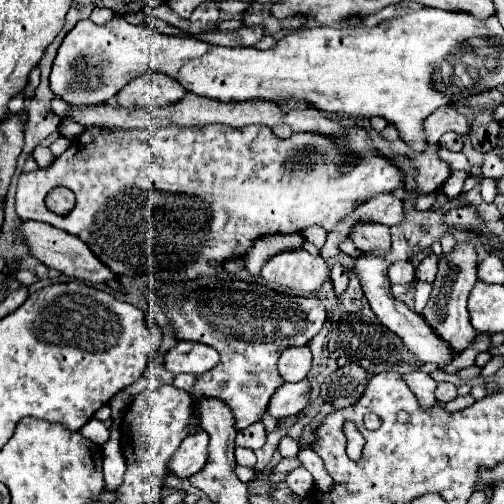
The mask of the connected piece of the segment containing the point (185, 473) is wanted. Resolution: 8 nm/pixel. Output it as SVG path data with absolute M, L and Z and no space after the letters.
M195 432L183 440L183 444L175 450L175 456L171 456L171 474L177 478L189 478L195 472L199 472L207 462L207 444L209 434L207 432Z

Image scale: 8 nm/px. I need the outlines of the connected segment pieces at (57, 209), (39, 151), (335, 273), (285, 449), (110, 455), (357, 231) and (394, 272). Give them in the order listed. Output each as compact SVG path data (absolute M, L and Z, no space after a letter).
M53 188L47 194L47 208L59 216L65 216L73 210L75 196L67 188Z
M37 146L37 148L33 150L33 158L35 158L35 162L39 164L39 168L49 168L51 162L55 160L55 156L51 154L51 150L49 150L47 146Z
M339 262L331 264L331 282L333 282L337 298L341 298L341 294L345 292L345 288L349 284L349 276L347 276L347 268L341 266Z
M285 436L285 438L281 440L281 444L279 444L279 454L281 454L283 458L297 458L297 456L299 456L299 444L297 444L297 440Z
M111 426L111 438L103 446L103 478L105 478L105 490L115 492L117 486L123 482L125 474L125 460L119 446L119 426Z
M357 222L351 228L351 240L353 244L363 250L363 252L377 252L383 254L389 250L391 246L391 238L389 238L389 226L383 224L375 224L375 222Z
M397 262L389 266L389 280L393 284L415 284L415 266L409 262Z

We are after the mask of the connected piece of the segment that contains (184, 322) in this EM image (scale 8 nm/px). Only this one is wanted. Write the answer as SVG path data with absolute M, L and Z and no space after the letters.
M217 280L213 284L207 284L199 288L197 292L185 296L185 298L167 298L165 314L169 318L169 324L175 332L177 340L191 340L191 342L203 342L219 352L219 364L211 368L211 372L205 372L203 376L197 376L193 388L189 394L193 396L193 404L197 404L201 398L219 398L223 400L235 418L235 428L243 430L249 424L263 418L267 412L267 404L279 384L283 384L283 378L277 370L277 360L281 356L281 350L287 348L291 342L305 342L319 334L323 322L325 322L325 308L319 298L301 298L291 296L285 292L277 292L273 288L255 284L255 282L243 282L243 280Z

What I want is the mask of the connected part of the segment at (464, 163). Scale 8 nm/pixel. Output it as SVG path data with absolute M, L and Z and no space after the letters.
M437 144L438 155L447 162L451 171L463 170L471 175L471 168L466 156L462 152L451 152Z

